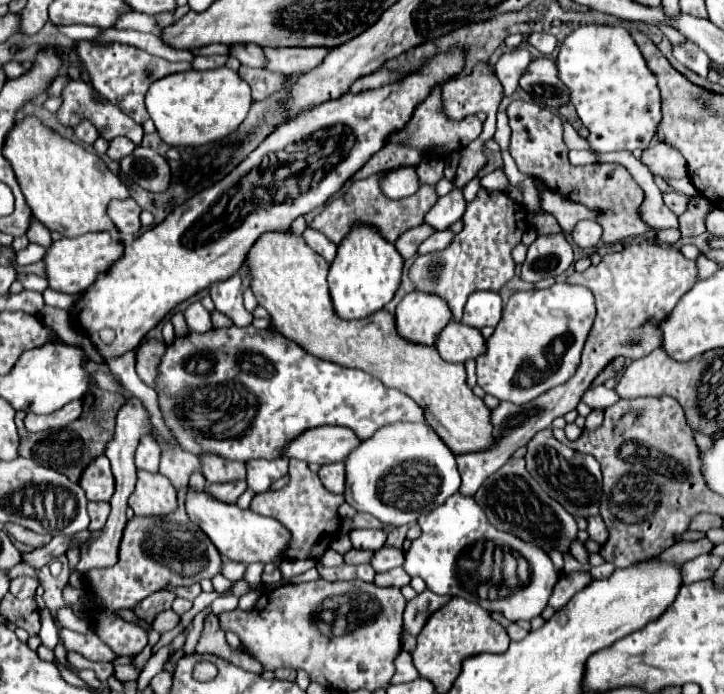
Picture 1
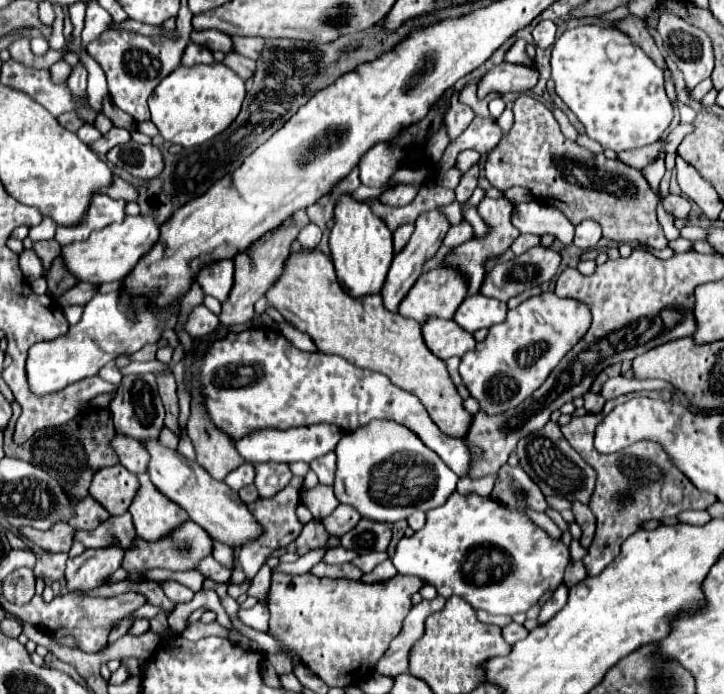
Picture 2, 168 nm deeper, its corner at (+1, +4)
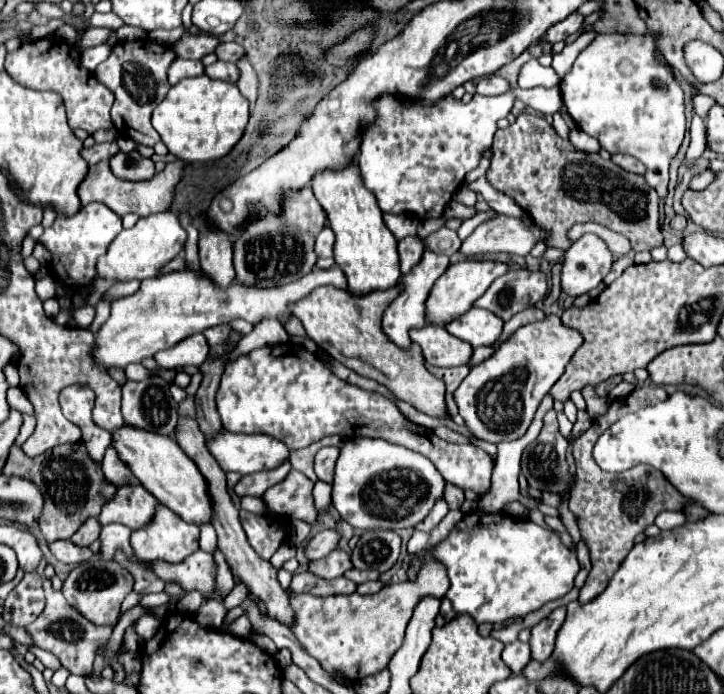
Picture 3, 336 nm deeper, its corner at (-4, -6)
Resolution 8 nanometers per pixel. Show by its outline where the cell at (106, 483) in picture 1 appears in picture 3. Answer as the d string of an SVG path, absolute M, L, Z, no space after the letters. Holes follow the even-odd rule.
M124 485L116 491L114 499L110 499L98 517L102 525L108 523L122 523L132 531L146 527L154 517L158 507L158 499L148 493L142 485Z

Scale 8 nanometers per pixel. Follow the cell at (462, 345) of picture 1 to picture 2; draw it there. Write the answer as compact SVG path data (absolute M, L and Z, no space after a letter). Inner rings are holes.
M429 319L423 325L423 339L431 353L439 359L463 357L475 349L475 337L469 331L463 331L455 321L447 319Z

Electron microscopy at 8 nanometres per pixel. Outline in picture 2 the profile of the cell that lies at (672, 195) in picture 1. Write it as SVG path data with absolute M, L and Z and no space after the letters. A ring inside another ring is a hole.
M669 193L667 197L663 197L663 209L675 217L687 217L691 213L691 203L683 195Z

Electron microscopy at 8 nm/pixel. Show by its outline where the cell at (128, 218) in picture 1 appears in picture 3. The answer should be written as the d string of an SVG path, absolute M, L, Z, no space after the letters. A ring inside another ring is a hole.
M90 203L84 205L78 213L70 215L58 215L52 227L44 229L40 235L40 243L50 251L52 255L52 271L60 273L60 281L66 285L84 287L96 279L96 261L102 253L108 251L108 245L116 239L116 235L122 231L122 221L114 211L108 207L102 207L102 203ZM64 275L72 281L64 281Z

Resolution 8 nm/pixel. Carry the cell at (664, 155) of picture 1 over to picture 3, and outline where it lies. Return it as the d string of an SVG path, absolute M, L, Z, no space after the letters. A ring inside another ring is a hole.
M618 153L618 155L612 155L612 161L614 161L616 165L620 165L622 169L630 171L630 173L644 175L644 171L646 171L646 167L642 167L642 163L640 163L638 159L630 157L630 155L622 155L622 153Z

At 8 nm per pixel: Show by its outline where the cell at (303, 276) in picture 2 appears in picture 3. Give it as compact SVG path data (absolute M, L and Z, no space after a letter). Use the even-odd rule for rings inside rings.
M398 283L386 291L374 291L370 295L364 295L358 309L358 297L352 297L350 293L338 291L334 287L318 287L308 297L294 303L294 307L290 309L302 321L308 337L330 357L334 357L354 373L388 387L398 399L414 405L418 411L434 417L448 417L444 403L444 381L426 371L420 347L412 345L410 351L398 349L382 333L382 313L386 311L388 303L400 295L400 291L402 287Z

